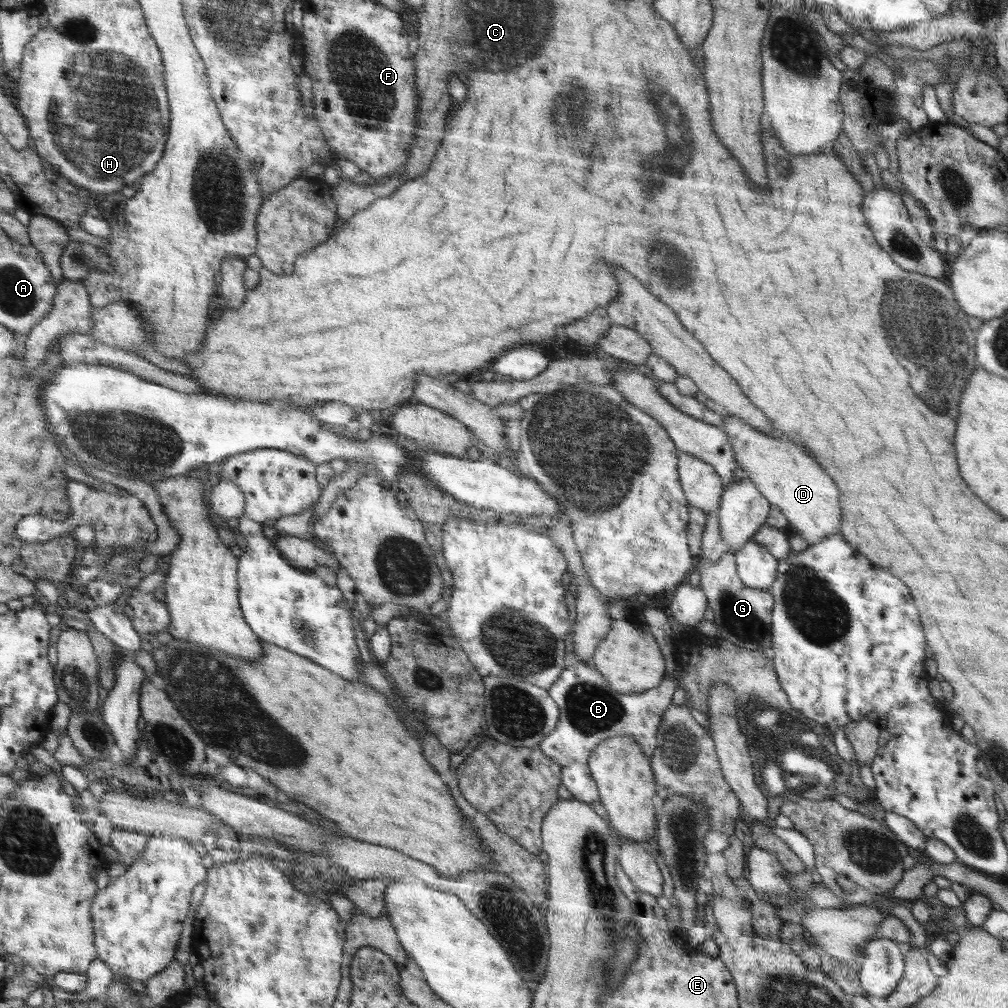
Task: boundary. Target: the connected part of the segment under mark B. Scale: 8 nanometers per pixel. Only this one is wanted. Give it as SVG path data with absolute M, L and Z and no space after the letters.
M580 662L576 666L570 666L566 671L561 672L557 683L547 690L549 696L560 709L560 718L557 726L542 740L540 749L542 754L551 758L563 769L562 786L566 796L588 803L600 802L600 790L597 788L597 781L593 779L589 768L589 759L592 752L606 739L615 736L628 735L635 738L641 744L646 756L652 756L657 748L657 733L660 731L661 719L665 715L665 709L672 704L674 692L679 681L676 677L666 677L659 687L649 691L638 693L620 693L613 689L609 680L598 671L590 662Z

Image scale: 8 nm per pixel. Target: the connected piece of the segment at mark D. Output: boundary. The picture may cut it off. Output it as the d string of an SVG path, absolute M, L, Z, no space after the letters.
M730 414L725 416L720 428L727 434L737 465L745 470L747 478L758 487L764 498L787 516L798 536L813 545L830 534L838 534L840 492L802 446L792 444L786 436L763 433Z

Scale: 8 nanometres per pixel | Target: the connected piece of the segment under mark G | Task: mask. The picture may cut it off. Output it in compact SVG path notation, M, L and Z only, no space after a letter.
M729 550L715 563L699 560L700 587L714 612L713 622L719 636L737 648L762 652L771 648L771 614L773 596L767 589L755 589L743 585L737 575L735 556Z

